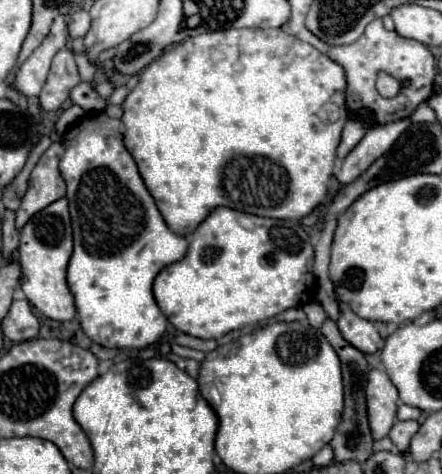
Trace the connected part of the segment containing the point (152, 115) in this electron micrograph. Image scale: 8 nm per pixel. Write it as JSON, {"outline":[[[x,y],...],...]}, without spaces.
{"outline":[[[230,28],[210,34],[200,34],[186,38],[186,42],[180,42],[176,48],[164,52],[160,58],[150,62],[142,72],[140,80],[134,90],[126,96],[122,104],[122,122],[126,126],[124,132],[124,146],[134,156],[138,170],[146,182],[146,188],[156,200],[156,206],[160,214],[164,216],[170,230],[174,230],[180,236],[190,236],[196,226],[208,216],[208,212],[216,206],[228,206],[240,212],[256,214],[256,216],[268,216],[268,218],[304,218],[310,214],[326,196],[326,186],[334,170],[334,158],[336,158],[336,146],[340,142],[340,132],[346,122],[346,104],[344,104],[344,70],[340,64],[330,60],[326,54],[318,52],[308,42],[302,42],[284,30],[276,28]]]}

